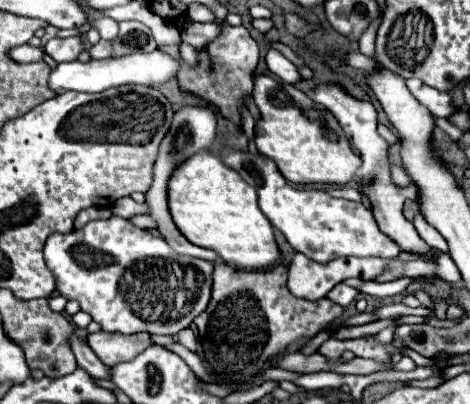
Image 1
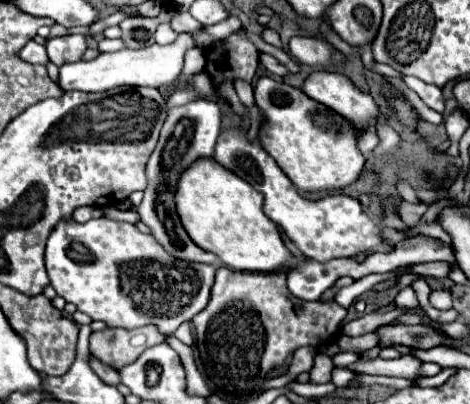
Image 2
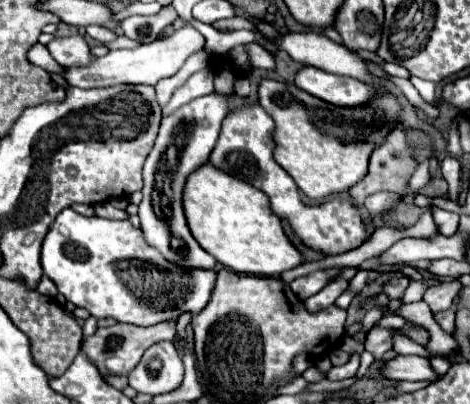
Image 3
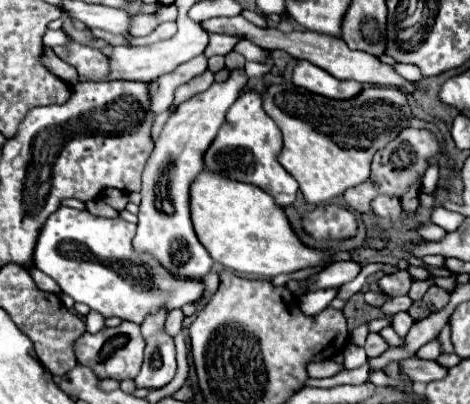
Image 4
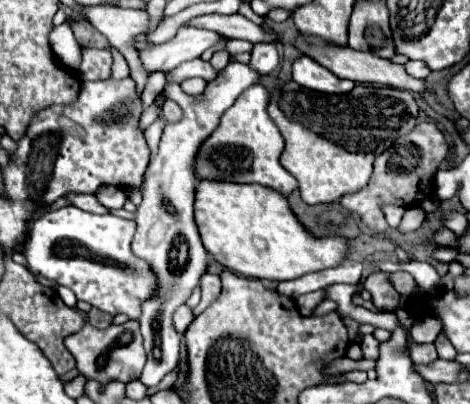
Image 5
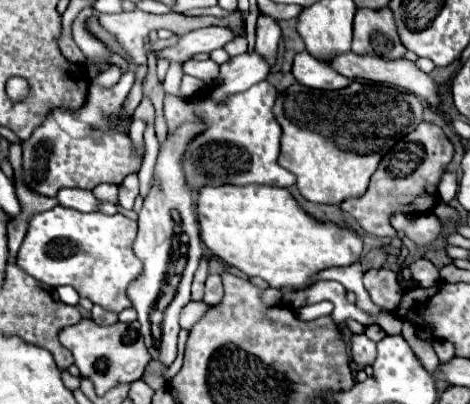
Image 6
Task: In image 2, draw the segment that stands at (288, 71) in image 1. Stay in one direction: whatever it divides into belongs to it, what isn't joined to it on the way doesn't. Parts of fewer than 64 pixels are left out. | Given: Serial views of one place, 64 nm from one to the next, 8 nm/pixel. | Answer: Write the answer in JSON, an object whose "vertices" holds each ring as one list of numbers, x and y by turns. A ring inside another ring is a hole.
{"vertices":[[260,52,258,54,258,60,260,60,260,64,268,70,268,72,272,72,272,74,278,74,278,76,284,76,284,74,288,74,288,70,286,70,286,66,282,66,274,56,270,56,270,54,264,54,264,52]]}

